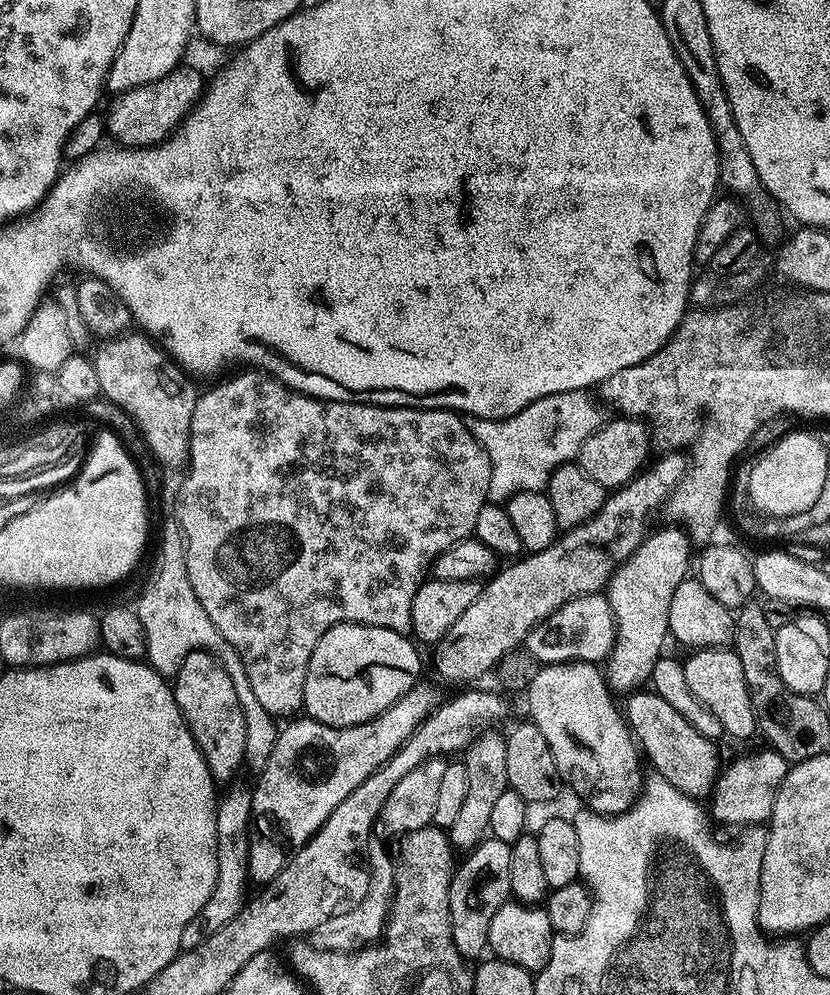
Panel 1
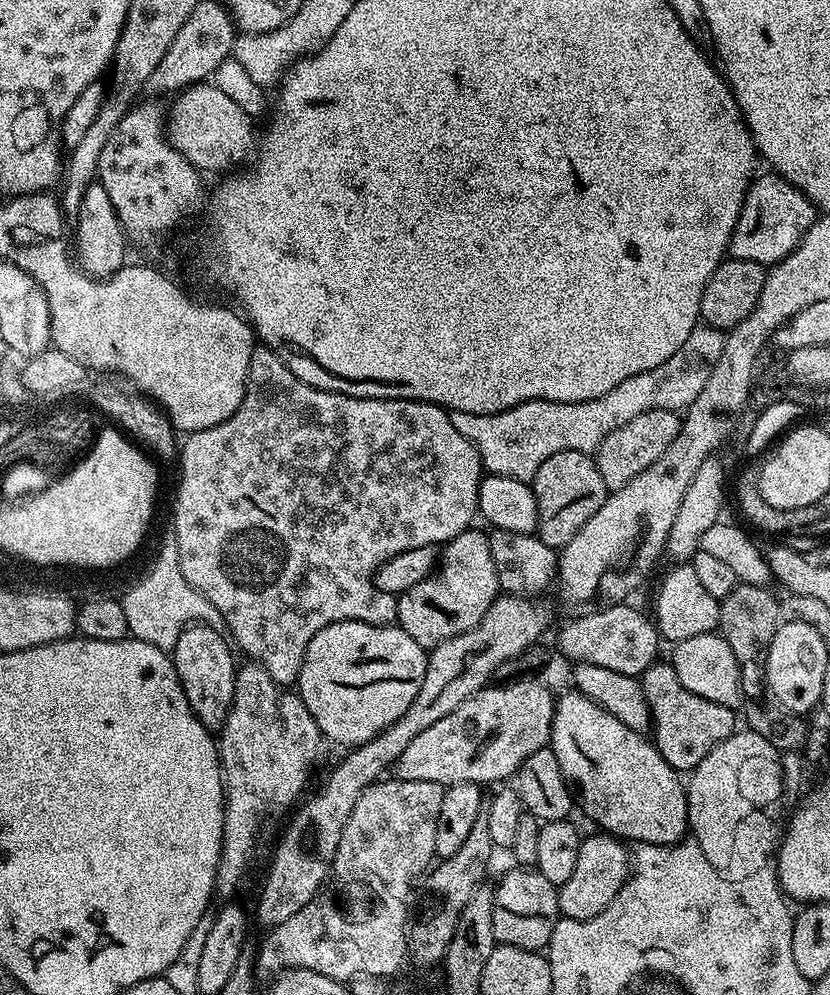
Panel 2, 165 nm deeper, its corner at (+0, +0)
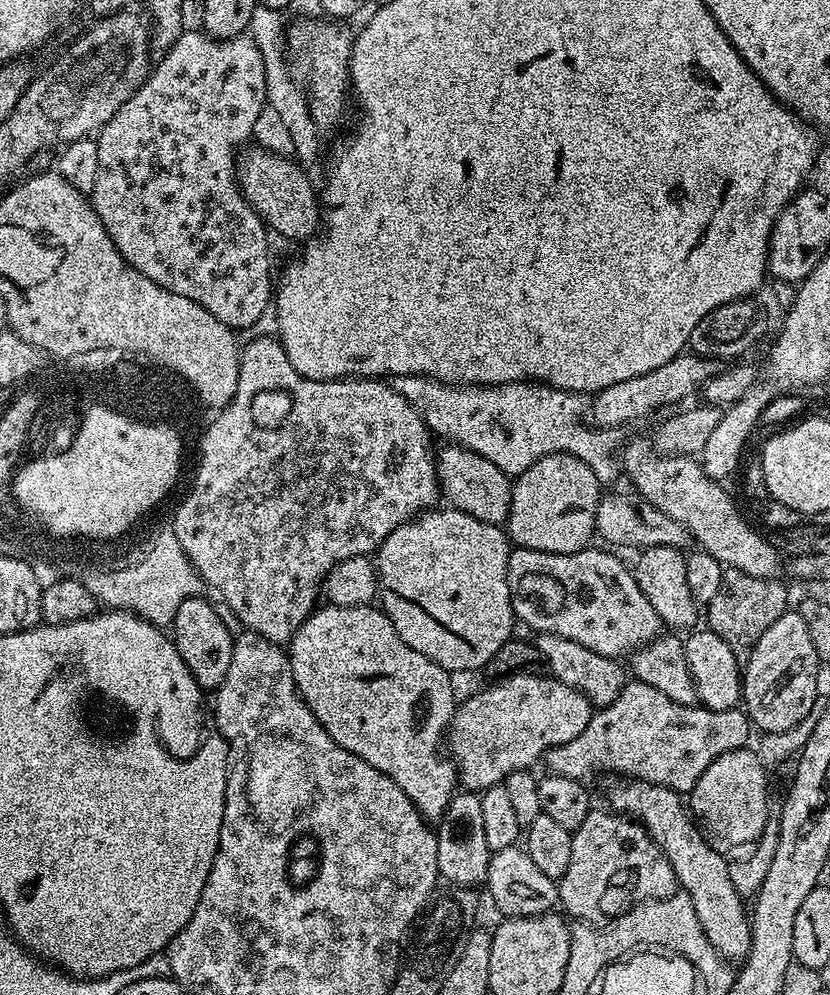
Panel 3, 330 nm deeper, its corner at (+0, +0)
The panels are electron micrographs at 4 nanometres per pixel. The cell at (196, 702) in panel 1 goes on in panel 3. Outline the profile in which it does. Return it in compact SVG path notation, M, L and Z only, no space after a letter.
M203 595L191 596L178 606L178 614L174 614L170 625L170 636L198 686L202 690L215 690L220 687L222 678L226 678L226 669L230 666L234 632L224 625L215 606L204 599Z

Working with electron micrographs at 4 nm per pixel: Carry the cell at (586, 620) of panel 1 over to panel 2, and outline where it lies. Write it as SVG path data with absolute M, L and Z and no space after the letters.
M631 603L611 604L609 608L596 608L576 614L572 621L560 632L560 652L569 656L576 664L589 664L590 666L606 666L606 670L618 670L618 674L639 677L652 664L657 663L662 645L662 637L656 630L655 623L648 620L636 608L631 608Z

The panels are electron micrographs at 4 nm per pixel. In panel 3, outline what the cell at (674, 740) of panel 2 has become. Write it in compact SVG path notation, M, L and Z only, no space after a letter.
M633 679L625 683L624 689L618 694L618 698L614 698L614 702L593 711L586 730L582 730L578 738L562 746L549 748L542 757L542 764L548 767L545 769L551 775L574 778L581 782L588 782L595 774L596 768L600 770L609 768L612 772L621 772L619 775L624 778L645 780L681 794L688 794L716 758L728 751L743 749L753 736L754 725L748 719L747 712L739 707L730 710L710 710L696 704L679 704L674 702L674 698L666 698L662 690Z

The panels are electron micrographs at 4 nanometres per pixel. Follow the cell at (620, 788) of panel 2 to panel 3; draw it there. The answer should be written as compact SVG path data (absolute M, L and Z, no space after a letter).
M624 778L612 788L608 800L613 809L621 814L627 814L631 819L643 824L650 834L652 841L659 846L662 854L672 863L672 869L676 875L676 883L686 893L688 900L692 903L692 909L698 916L701 929L705 932L710 946L714 948L720 957L728 962L743 962L748 957L748 951L752 945L752 922L749 909L743 904L742 893L736 889L734 882L730 878L728 869L729 861L726 856L714 850L703 838L697 827L697 822L690 815L681 793L663 788L657 784L651 784L645 780L634 780Z

